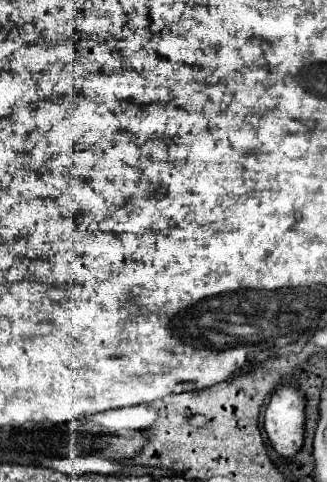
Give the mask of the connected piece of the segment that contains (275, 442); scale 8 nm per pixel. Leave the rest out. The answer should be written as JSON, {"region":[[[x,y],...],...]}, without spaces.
{"region":[[[281,385],[265,411],[265,433],[273,449],[287,461],[293,461],[303,447],[305,403],[305,393],[299,387]]]}

